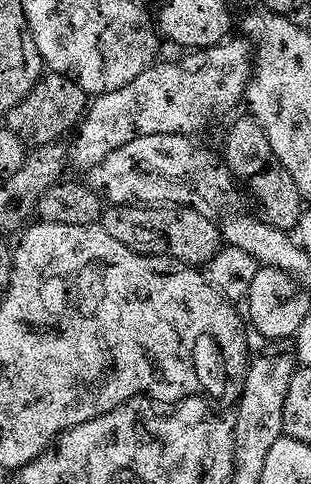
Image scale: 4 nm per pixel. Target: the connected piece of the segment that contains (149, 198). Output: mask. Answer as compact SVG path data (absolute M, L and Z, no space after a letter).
M173 133L139 135L133 141L113 149L100 163L93 165L85 176L88 187L102 194L111 205L174 205L188 207L202 215L211 215L223 199L223 190L233 183L233 176L226 162L207 147L195 143L194 138Z

